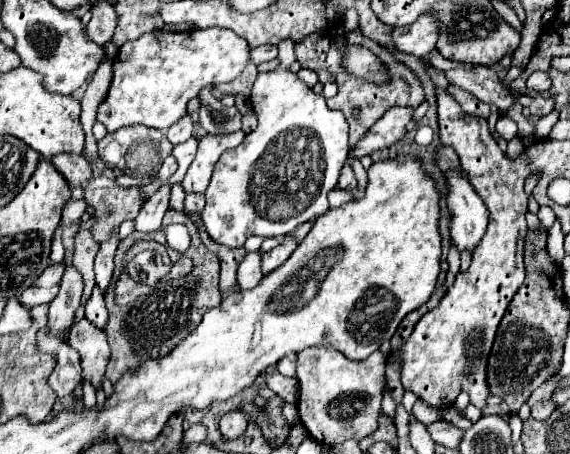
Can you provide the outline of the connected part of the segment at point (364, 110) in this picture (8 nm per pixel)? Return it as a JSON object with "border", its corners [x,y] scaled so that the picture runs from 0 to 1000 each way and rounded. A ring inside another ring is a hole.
{"border":[[[593,48],[593,57],[586,57],[586,66],[579,66],[579,75],[582,75],[582,79],[604,79],[607,93],[604,93],[600,101],[582,97],[582,101],[579,101],[579,115],[575,115],[575,128],[572,128],[575,154],[589,167],[589,185],[593,185],[593,207],[575,220],[575,233],[579,233],[579,242],[596,242],[607,258],[607,269],[611,269],[612,278],[611,317],[612,326],[618,328],[621,317],[653,280],[653,273],[656,273],[663,260],[674,256],[677,242],[684,242],[684,238],[691,238],[691,233],[733,238],[733,233],[744,225],[744,203],[740,203],[740,189],[737,189],[733,172],[730,172],[719,154],[712,154],[702,137],[695,137],[684,119],[681,119],[681,132],[684,132],[688,141],[677,145],[681,159],[684,159],[684,176],[681,176],[681,181],[656,185],[656,181],[646,181],[646,176],[635,176],[635,172],[614,163],[614,159],[604,150],[604,137],[600,137],[600,128],[604,128],[607,115],[611,115],[611,101],[632,97],[632,101],[642,101],[646,110],[653,110],[653,106],[660,106],[660,93],[639,84],[635,75],[628,75],[628,66],[607,70],[600,48]],[[618,238],[632,238],[632,260],[628,260],[628,264],[618,256]]]}

